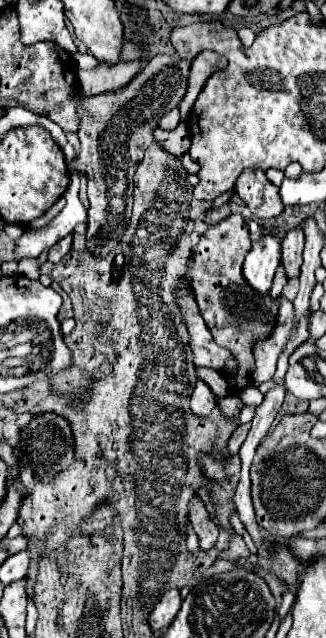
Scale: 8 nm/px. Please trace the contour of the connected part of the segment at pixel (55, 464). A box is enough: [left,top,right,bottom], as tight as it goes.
[19,412,75,480]

